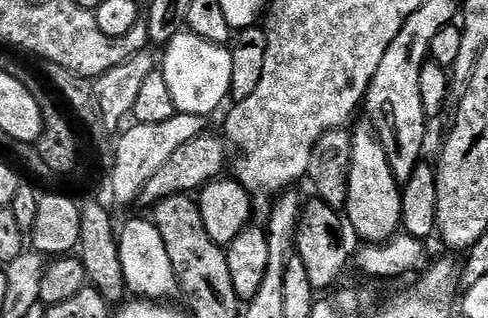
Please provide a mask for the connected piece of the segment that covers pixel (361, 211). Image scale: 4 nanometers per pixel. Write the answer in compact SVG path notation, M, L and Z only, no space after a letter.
M362 121L350 136L350 176L344 219L349 230L366 243L383 244L399 234L402 225L402 193L388 165L388 157L369 122Z

